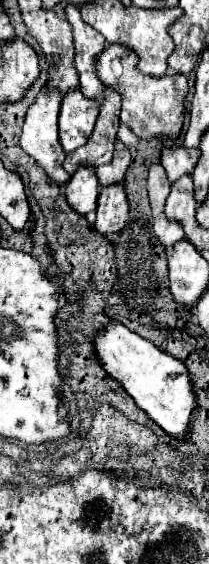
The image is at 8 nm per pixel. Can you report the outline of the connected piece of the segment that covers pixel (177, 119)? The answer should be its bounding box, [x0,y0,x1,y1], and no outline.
[96,44,188,138]

